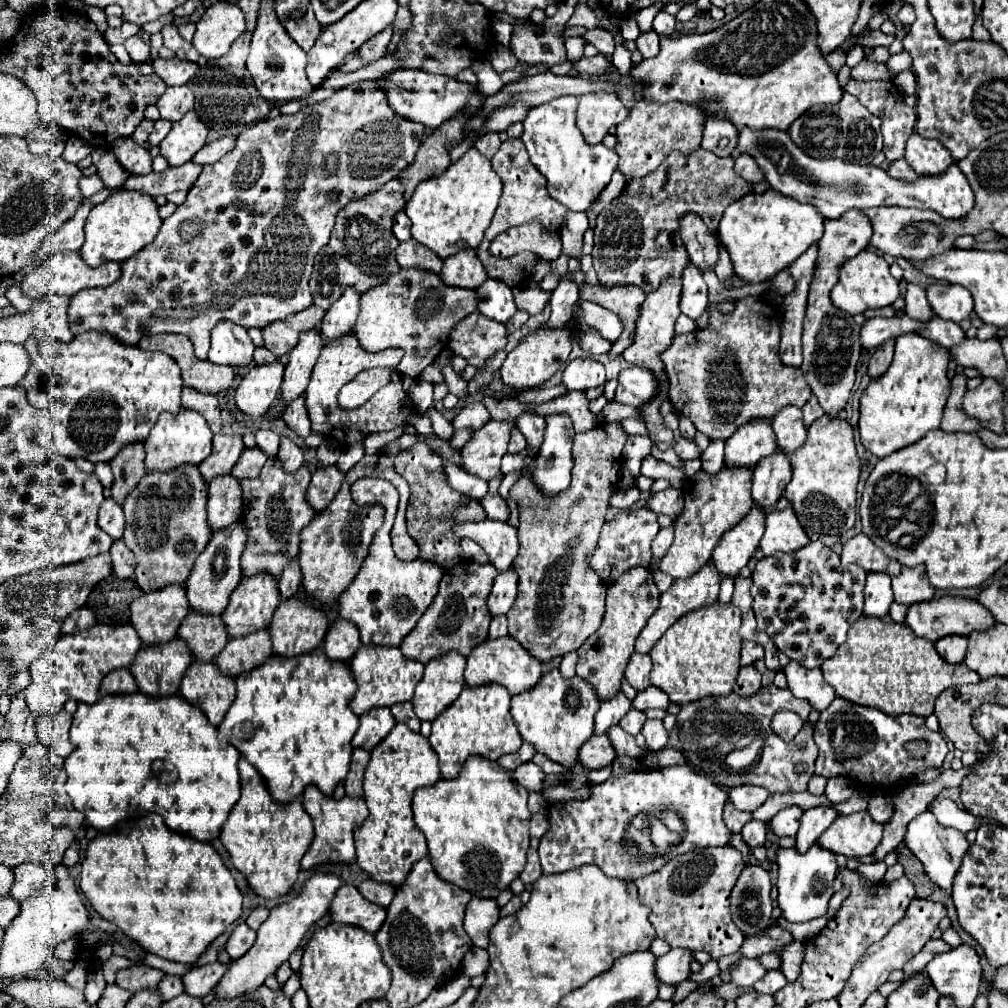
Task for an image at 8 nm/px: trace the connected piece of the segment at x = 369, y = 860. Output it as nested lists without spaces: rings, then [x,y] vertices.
[[[396,722],[388,736],[374,746],[364,774],[364,800],[370,814],[358,828],[354,828],[356,862],[374,880],[398,886],[404,882],[412,864],[428,856],[426,838],[414,824],[410,802],[416,788],[432,786],[438,778],[438,756],[428,738],[420,732],[412,732],[402,722]]]

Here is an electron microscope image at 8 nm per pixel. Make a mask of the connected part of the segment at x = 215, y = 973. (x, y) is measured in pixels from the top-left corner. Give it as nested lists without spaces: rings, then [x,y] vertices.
[[[232,958],[228,962],[212,962],[212,964],[206,964],[206,966],[200,966],[200,968],[192,968],[188,974],[182,976],[184,980],[184,986],[186,986],[186,992],[192,994],[192,996],[206,996],[218,982],[220,978],[226,974],[226,970],[232,966]]]

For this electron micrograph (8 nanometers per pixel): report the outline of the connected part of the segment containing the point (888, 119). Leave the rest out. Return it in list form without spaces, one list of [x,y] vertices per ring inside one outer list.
[[[850,78],[844,86],[844,92],[856,96],[872,114],[876,114],[882,120],[882,136],[884,136],[884,154],[888,162],[894,162],[898,158],[904,158],[904,144],[908,140],[908,136],[914,132],[914,124],[916,124],[916,110],[906,106],[904,102],[904,94],[898,94],[896,86],[888,80],[854,80]]]

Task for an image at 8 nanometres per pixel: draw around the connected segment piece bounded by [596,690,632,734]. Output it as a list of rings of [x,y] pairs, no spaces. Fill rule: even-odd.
[[[620,690],[614,698],[602,700],[600,710],[596,712],[596,734],[606,734],[606,730],[620,722],[620,718],[632,708],[632,702]]]

